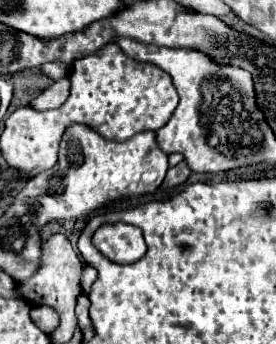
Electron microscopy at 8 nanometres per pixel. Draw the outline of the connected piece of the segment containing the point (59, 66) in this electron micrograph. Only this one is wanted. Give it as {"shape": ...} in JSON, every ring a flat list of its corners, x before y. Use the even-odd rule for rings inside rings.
{"shape":[[46,63,46,65,42,65,42,71,46,75,50,75,54,81,58,81,60,77,68,75,68,65,64,65,64,63]]}

